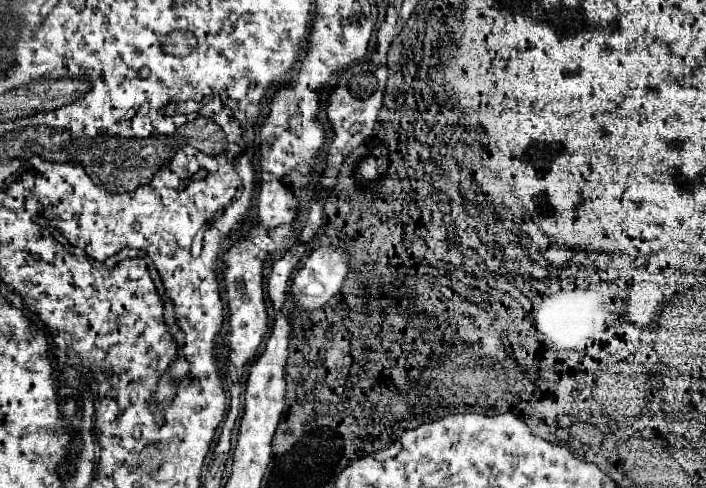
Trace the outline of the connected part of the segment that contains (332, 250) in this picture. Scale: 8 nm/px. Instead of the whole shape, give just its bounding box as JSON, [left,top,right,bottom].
[292,247,348,311]

